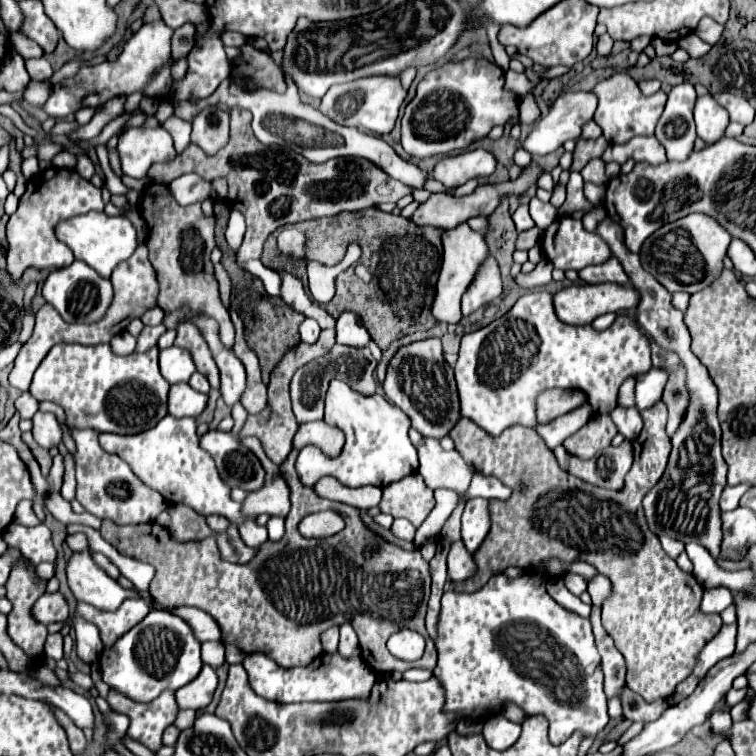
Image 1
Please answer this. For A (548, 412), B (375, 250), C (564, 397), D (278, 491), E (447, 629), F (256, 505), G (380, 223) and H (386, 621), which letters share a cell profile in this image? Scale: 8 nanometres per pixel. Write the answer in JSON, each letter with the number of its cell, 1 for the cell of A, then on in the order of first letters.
{"A":1,"B":2,"C":1,"D":3,"E":4,"F":3,"G":2,"H":5}

